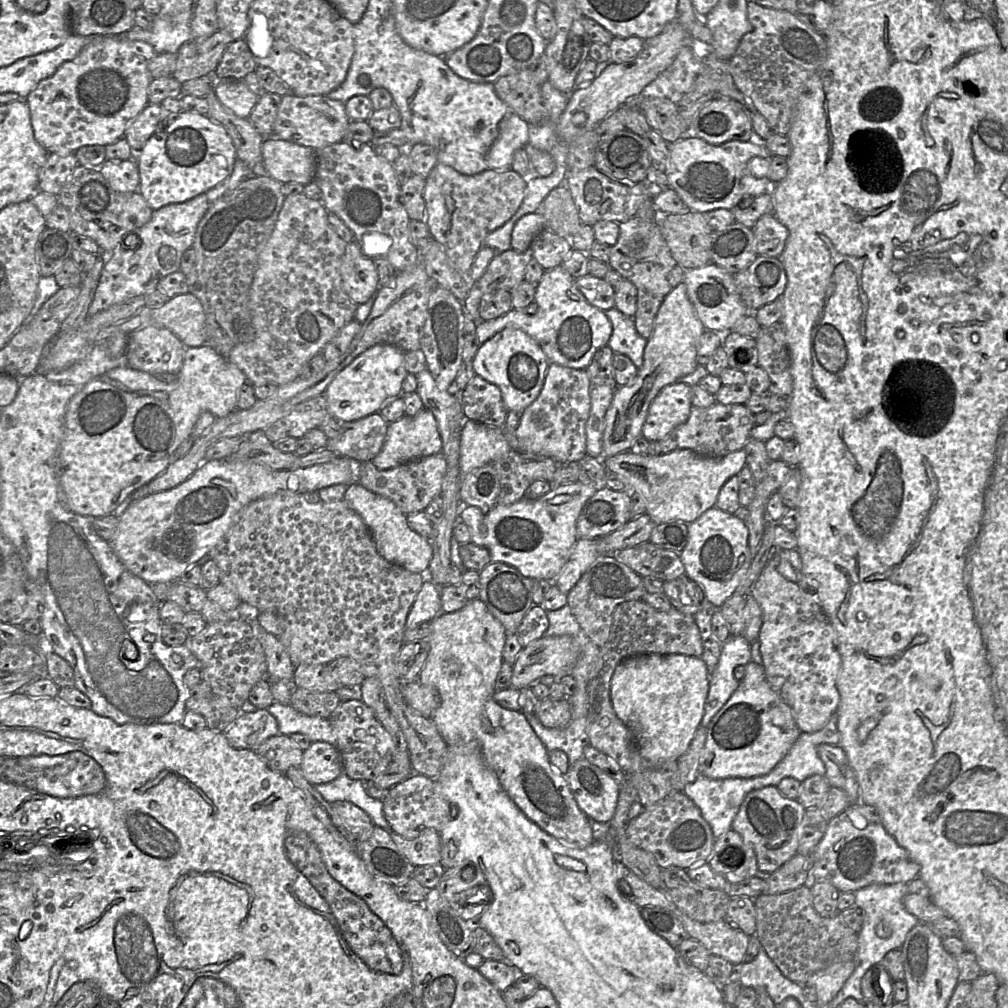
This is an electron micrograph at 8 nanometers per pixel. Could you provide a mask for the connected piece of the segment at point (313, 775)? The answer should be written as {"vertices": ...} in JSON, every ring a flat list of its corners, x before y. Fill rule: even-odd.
{"vertices":[[313,742,304,751,300,768,313,786,329,783,344,772,340,752,328,742]]}

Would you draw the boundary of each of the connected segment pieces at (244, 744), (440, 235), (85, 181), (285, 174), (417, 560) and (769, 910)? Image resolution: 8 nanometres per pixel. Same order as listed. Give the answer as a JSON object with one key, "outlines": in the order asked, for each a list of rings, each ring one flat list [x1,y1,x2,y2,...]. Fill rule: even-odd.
{"outlines":[[[267,709,240,713,224,732,235,749,256,750,268,738,278,735,278,723]],[[439,161,433,167,426,178,424,188,425,222,432,237,442,246,450,262,460,273,464,275,469,273,486,236,507,222,518,210,525,196,526,180,527,178,522,177,512,168,485,170,475,175,465,175]],[[77,165,71,176,56,195,58,205,67,209,72,234,82,235,94,240,101,253,109,255,128,237,127,250,136,249,140,245,139,238,133,233,148,223,153,210,138,192,122,193,114,190,105,180,99,169]],[[265,137,262,143,262,163,266,174,281,184,306,185,314,180,316,151,275,137]],[[359,482,349,485,343,499,347,505,360,515,368,527,379,554,387,561,399,565,413,573,426,573,433,556,431,540,413,531,406,516,390,499,377,495]],[[802,885,796,889,780,894,762,893,754,899,756,913,755,936,759,939,767,955,780,971,791,981,805,986,807,979,815,972,833,964,855,961,858,950,858,934,837,915,832,918,820,916,813,906,811,888]]]}

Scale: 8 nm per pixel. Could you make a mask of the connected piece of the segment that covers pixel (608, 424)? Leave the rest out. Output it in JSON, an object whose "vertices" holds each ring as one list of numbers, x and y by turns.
{"vertices":[[681,282,665,297,657,312,637,376,631,383,615,390,605,416,601,456,597,457,605,460,631,449,634,441,642,435,649,406,656,395,665,386,679,381,696,369,698,342,704,331,705,328,688,298,686,284]]}

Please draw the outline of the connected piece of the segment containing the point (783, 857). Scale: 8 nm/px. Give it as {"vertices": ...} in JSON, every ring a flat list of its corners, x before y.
{"vertices":[[778,786,750,791,739,807,732,829,755,852,758,870,772,873,797,854,798,835,806,808,781,794]]}

